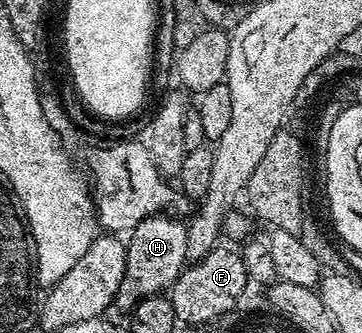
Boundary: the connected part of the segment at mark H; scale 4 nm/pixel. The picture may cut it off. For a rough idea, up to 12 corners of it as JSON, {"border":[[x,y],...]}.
{"border":[[135,224],[115,308],[169,290],[186,267],[185,224]]}

